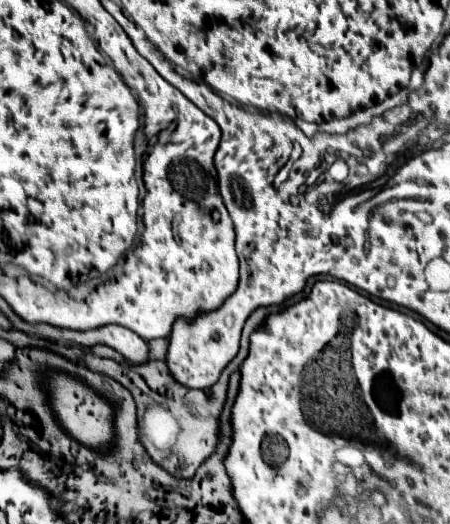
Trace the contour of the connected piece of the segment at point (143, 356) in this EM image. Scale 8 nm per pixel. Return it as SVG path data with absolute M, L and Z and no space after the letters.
M29 325L25 327L25 333L33 337L43 337L55 343L75 343L83 347L93 347L97 343L109 345L115 351L119 351L129 365L143 365L149 361L149 345L143 339L139 339L139 335L135 335L133 331L127 331L125 327L107 325L107 327L81 333L81 331L55 329L51 325Z

